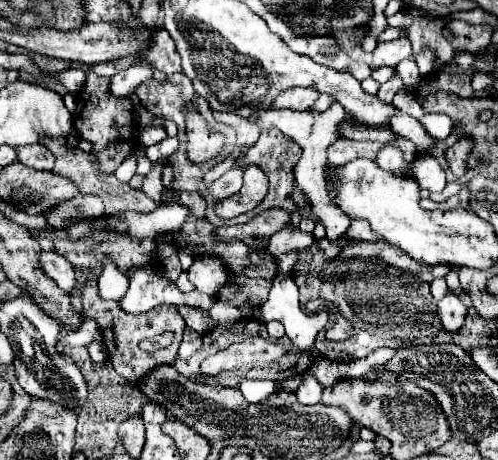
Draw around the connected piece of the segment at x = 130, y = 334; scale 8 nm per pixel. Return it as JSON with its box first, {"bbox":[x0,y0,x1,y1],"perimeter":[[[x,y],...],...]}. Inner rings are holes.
{"bbox":[81,280,185,388],"perimeter":[[[89,280],[89,284],[83,288],[81,292],[81,298],[83,298],[83,312],[85,312],[85,318],[95,318],[97,324],[101,326],[101,332],[103,332],[103,340],[105,340],[105,346],[107,346],[107,352],[109,352],[109,360],[113,364],[113,368],[119,372],[119,376],[125,378],[125,382],[133,388],[139,388],[141,386],[141,380],[151,372],[155,370],[157,366],[161,364],[173,364],[175,358],[177,358],[177,350],[179,350],[179,342],[181,342],[181,336],[183,336],[183,328],[185,328],[185,322],[183,318],[175,312],[173,306],[159,306],[147,314],[127,314],[121,310],[119,302],[115,300],[101,300],[99,294],[97,294],[97,282],[95,280]],[[163,332],[173,332],[175,338],[173,338],[173,344],[167,346],[167,350],[159,350],[159,352],[143,352],[139,348],[139,342],[145,340],[145,338],[153,338],[157,334],[163,334]]]}

